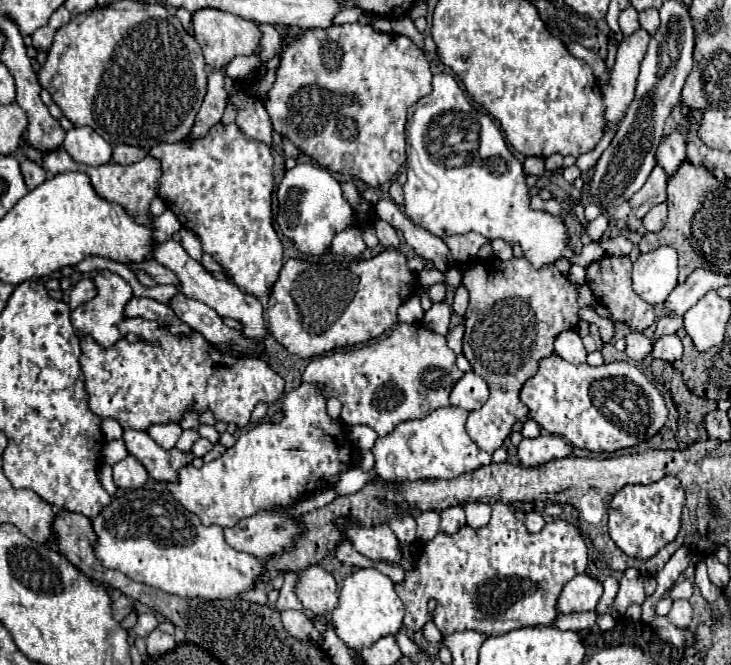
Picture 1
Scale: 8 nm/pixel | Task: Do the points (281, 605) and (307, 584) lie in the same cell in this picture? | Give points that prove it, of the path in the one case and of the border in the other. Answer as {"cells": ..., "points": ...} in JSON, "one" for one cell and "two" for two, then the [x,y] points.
{"cells":"two","points":[[298,572],[298,580],[296,585],[294,585],[294,591],[296,592],[296,597],[299,597],[300,603],[304,606],[306,612]]}

